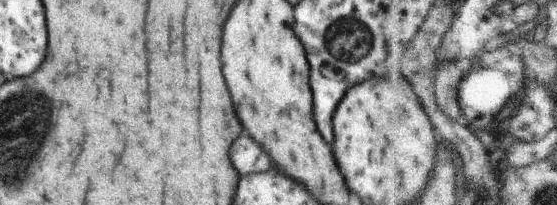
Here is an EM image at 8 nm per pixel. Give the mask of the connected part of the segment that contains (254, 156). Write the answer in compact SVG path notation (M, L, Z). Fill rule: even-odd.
M247 135L239 137L231 151L231 163L237 169L239 175L249 175L249 173L261 173L261 171L269 171L271 169L271 159L269 155Z

